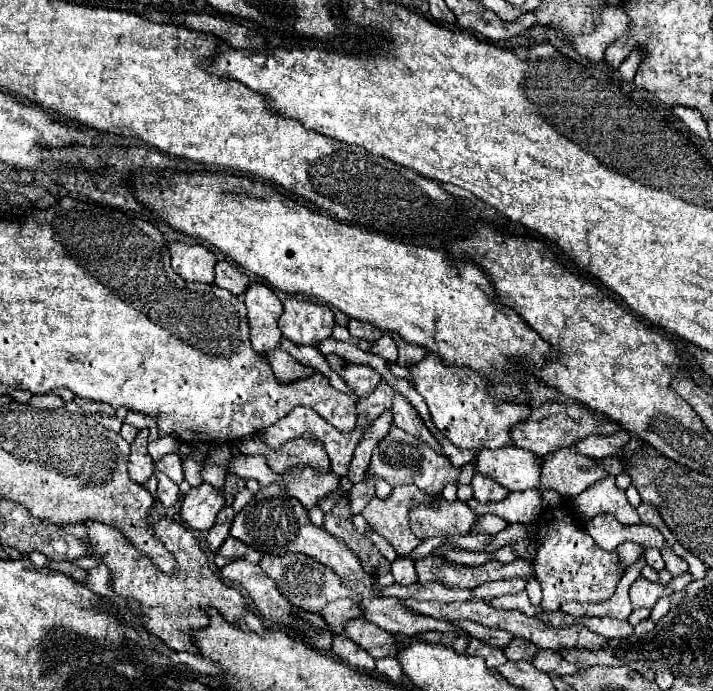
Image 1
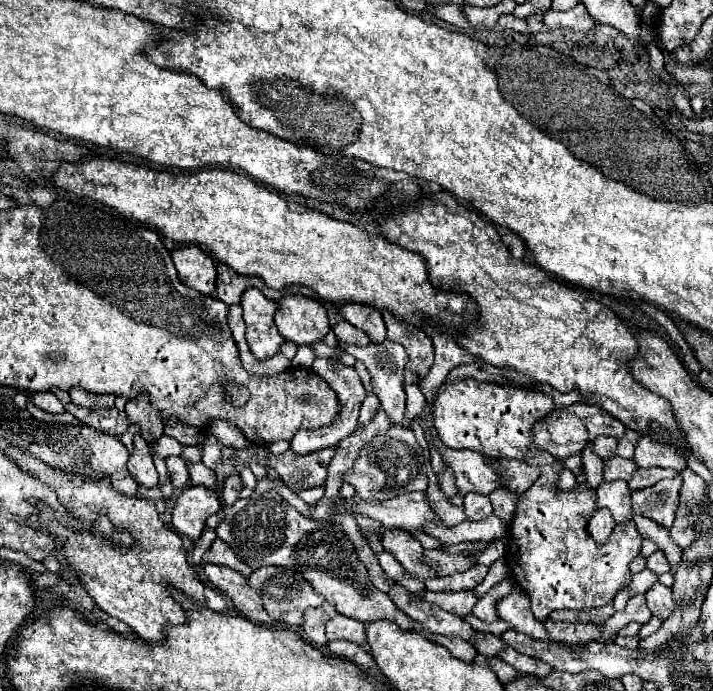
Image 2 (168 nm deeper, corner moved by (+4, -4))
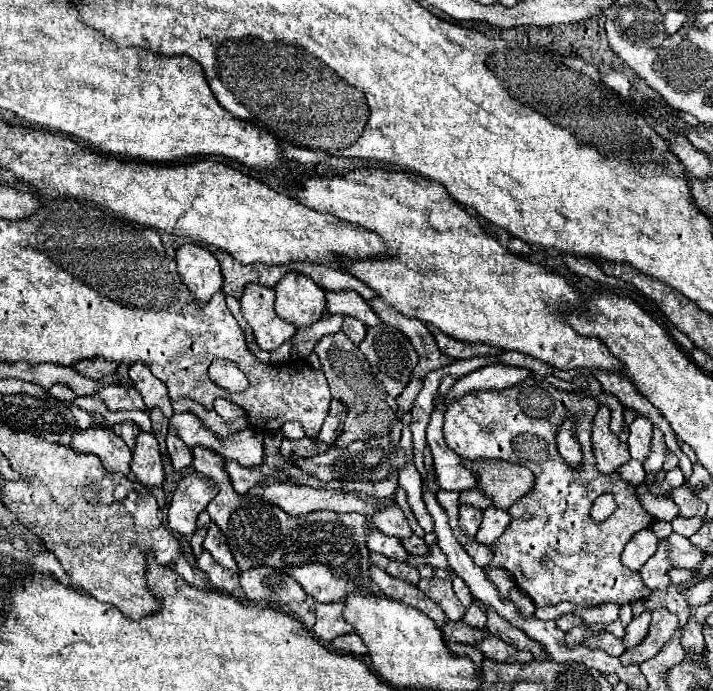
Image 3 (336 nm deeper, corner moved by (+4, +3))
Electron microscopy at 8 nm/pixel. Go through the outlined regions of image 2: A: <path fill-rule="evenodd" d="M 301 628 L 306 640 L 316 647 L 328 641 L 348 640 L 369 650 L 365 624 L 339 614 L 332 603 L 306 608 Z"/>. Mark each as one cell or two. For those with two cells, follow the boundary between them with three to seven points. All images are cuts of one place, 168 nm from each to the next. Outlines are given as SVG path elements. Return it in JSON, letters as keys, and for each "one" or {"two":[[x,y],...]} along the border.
{"A":{"two":[[338,614],[324,627],[328,640]]}}

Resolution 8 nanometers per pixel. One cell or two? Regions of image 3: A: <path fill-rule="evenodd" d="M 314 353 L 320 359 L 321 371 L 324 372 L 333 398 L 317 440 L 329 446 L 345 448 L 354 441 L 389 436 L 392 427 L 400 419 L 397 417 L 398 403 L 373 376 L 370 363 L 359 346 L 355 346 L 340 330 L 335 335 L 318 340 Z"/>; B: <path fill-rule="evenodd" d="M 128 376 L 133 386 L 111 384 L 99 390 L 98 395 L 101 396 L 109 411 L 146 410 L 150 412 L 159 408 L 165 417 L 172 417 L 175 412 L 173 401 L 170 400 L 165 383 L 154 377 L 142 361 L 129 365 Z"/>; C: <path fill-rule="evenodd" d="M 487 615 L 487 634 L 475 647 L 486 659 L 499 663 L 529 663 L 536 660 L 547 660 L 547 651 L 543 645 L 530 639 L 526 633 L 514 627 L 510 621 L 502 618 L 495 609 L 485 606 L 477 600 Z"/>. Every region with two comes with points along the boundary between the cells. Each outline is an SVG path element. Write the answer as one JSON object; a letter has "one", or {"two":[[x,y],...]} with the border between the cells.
{"A":{"two":[[333,400],[339,401],[346,410],[341,430],[334,442],[335,444]]},"B":{"two":[[132,386],[139,392],[145,409]]},"C":{"two":[[488,633],[495,634],[501,640],[517,648],[525,648],[533,657]]}}

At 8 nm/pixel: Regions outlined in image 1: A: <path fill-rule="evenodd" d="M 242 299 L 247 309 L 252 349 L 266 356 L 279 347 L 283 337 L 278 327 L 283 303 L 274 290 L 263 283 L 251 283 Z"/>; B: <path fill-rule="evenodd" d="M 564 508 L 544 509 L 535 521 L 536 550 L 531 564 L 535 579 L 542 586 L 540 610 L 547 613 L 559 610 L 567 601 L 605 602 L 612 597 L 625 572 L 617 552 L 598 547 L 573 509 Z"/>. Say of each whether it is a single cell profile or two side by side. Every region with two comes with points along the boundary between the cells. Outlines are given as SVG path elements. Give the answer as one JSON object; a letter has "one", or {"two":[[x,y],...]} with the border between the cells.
{"A":"one","B":"one"}

